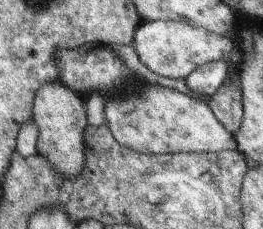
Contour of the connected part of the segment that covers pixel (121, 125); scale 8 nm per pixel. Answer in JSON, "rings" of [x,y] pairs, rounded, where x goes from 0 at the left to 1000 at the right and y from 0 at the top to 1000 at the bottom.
{"rings":[[[544,358],[475,419],[399,419],[403,541],[468,646],[551,672],[825,664],[901,651],[901,611],[833,533],[798,463],[711,406]]]}

